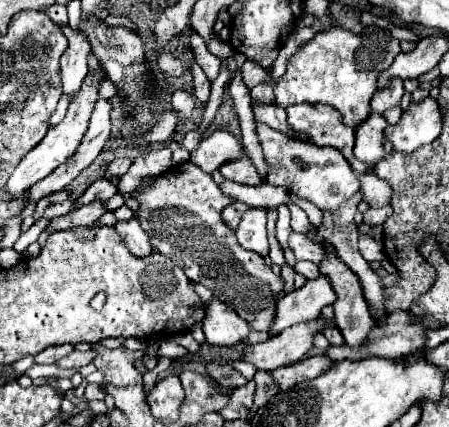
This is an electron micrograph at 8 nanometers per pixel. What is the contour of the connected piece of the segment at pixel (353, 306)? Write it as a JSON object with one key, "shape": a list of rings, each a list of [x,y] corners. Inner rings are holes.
{"shape":[[[332,247],[326,251],[326,259],[320,263],[320,269],[322,269],[322,273],[326,273],[330,277],[334,291],[338,295],[338,299],[334,303],[334,315],[336,315],[336,327],[344,335],[346,345],[352,349],[364,347],[368,343],[368,333],[372,333],[372,329],[376,327],[376,321],[372,319],[370,309],[362,297],[362,287],[358,283],[358,277],[354,277],[354,273],[350,273],[350,269],[346,265],[342,265],[342,261],[338,261]]]}

